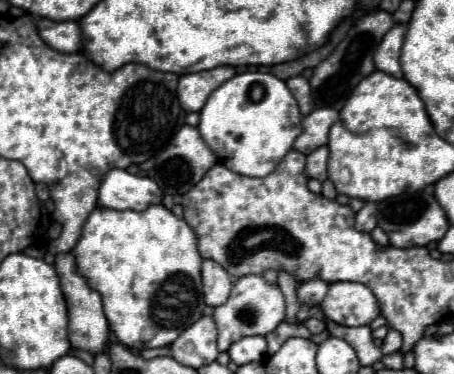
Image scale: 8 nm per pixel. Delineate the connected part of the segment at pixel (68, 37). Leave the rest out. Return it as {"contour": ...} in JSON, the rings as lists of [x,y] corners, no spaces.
{"contour":[[[41,18],[37,22],[39,34],[43,42],[49,42],[49,46],[53,46],[55,50],[61,52],[77,52],[81,46],[81,32],[79,32],[79,24],[73,20],[65,20],[65,22],[55,22],[49,18]]]}

